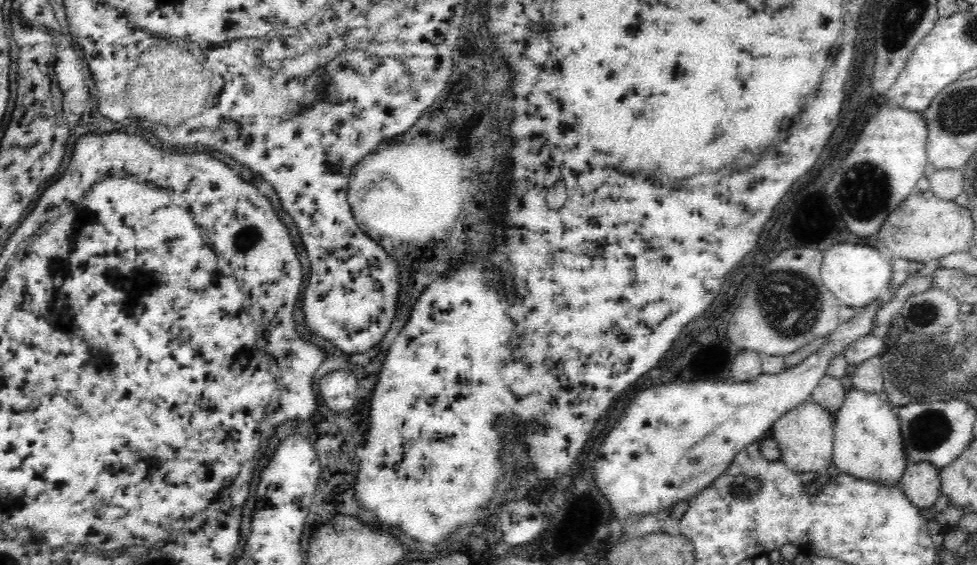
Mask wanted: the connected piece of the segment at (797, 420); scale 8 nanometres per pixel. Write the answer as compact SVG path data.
M806 400L776 420L769 436L776 440L781 449L781 461L796 473L812 473L825 477L833 464L833 429L835 414L812 400Z

